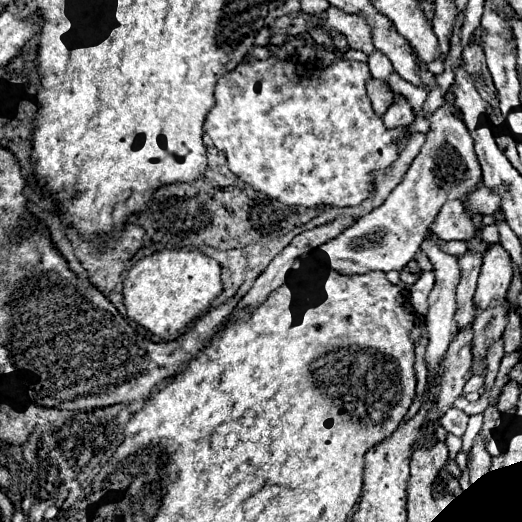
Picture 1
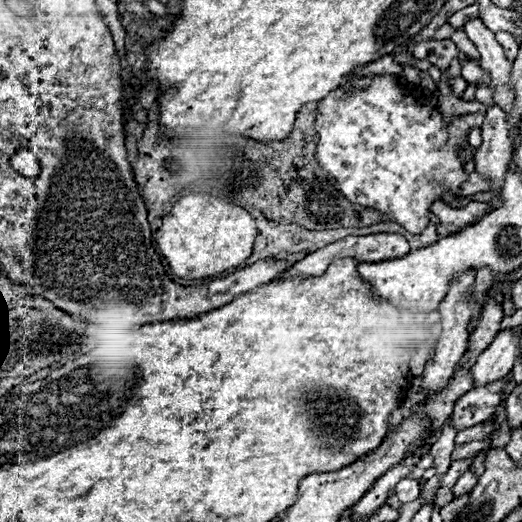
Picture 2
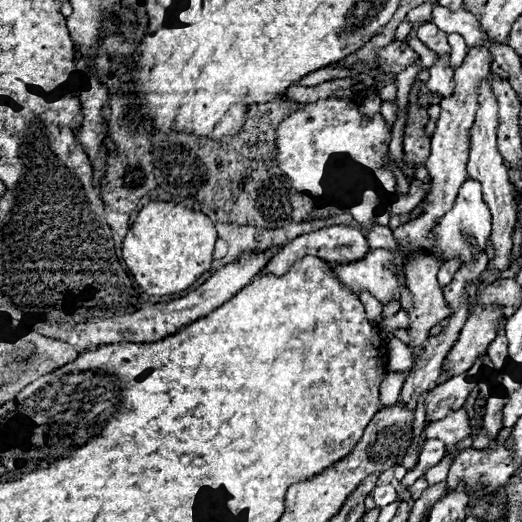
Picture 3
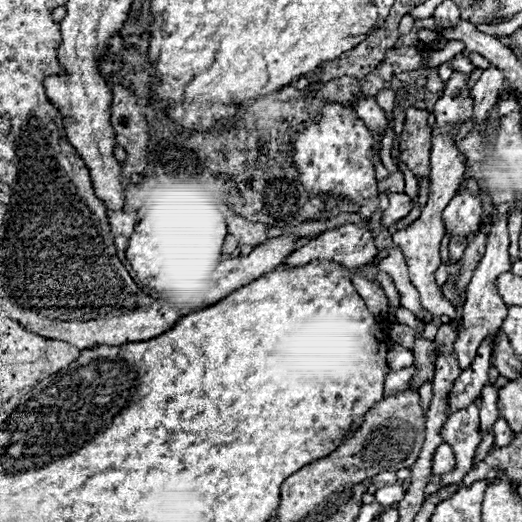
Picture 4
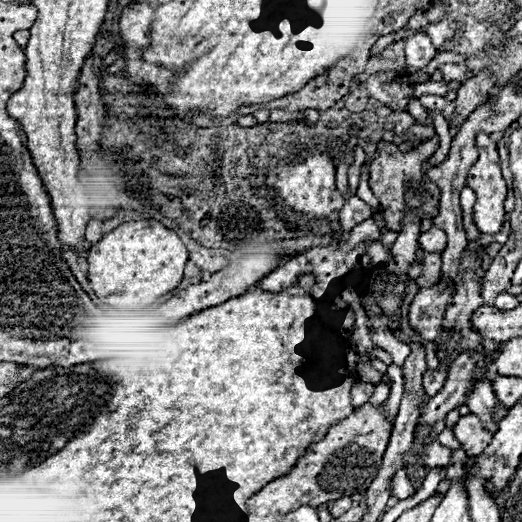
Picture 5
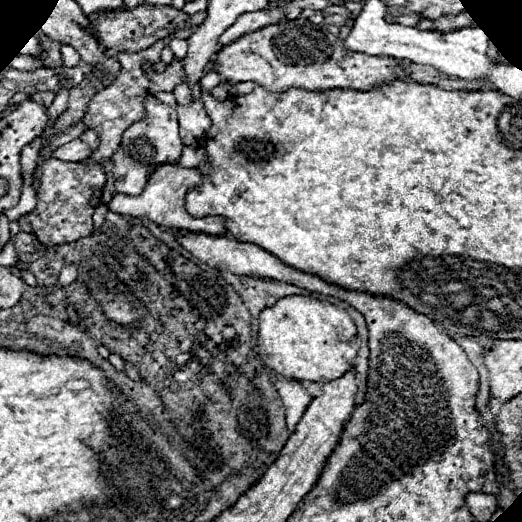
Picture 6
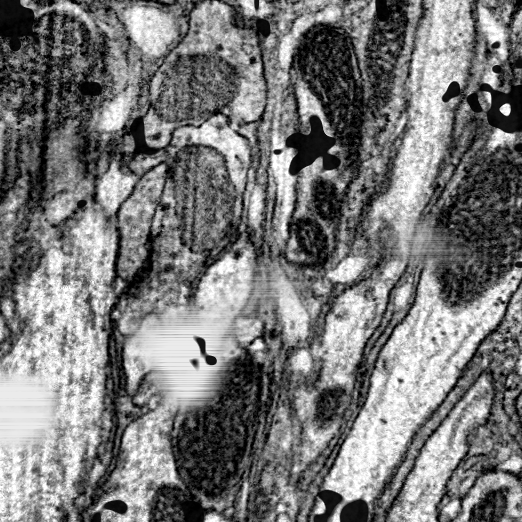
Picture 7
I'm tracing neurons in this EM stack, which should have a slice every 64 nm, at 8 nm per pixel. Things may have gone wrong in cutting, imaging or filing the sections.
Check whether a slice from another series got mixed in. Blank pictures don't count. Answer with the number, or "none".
7

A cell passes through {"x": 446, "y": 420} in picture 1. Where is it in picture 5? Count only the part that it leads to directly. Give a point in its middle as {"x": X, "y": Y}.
{"x": 355, "y": 516}

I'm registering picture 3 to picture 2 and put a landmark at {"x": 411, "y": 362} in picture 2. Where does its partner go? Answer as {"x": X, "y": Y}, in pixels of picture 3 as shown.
{"x": 379, "y": 364}

